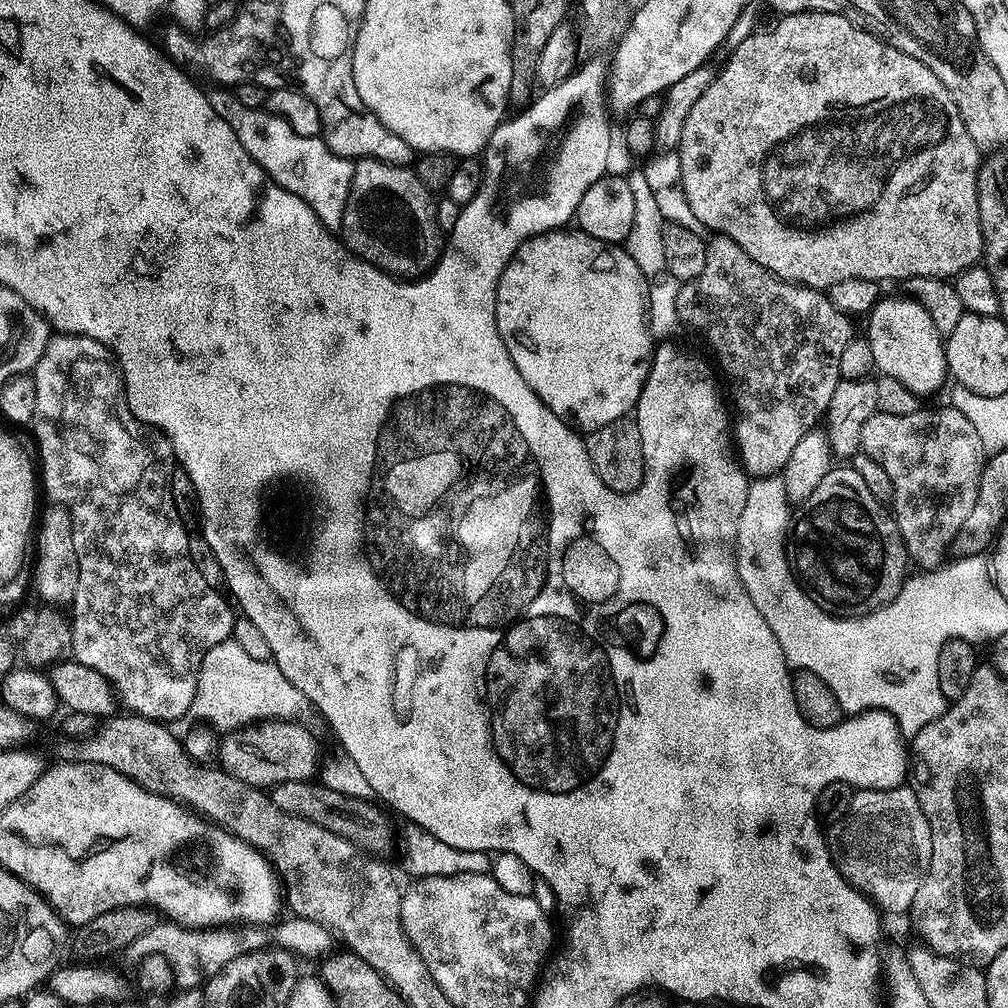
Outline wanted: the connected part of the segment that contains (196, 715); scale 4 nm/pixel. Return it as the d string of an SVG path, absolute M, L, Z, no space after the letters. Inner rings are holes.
M231 638L218 642L202 658L196 674L196 697L190 702L187 719L203 722L227 734L237 728L246 728L261 720L292 720L295 712L306 708L304 696L290 686L286 674L271 662L258 662L250 658Z

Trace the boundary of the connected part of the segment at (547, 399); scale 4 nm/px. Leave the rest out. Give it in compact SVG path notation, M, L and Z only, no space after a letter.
M553 230L531 236L510 258L510 262L502 270L502 278L496 291L496 325L498 334L522 378L526 378L526 386L538 394L538 398L565 424L587 434L606 426L606 422L625 419L635 409L636 403L646 378L652 369L654 341L648 335L648 287L646 278L642 278L642 270L634 263L634 258L622 254L621 245L607 244L598 238L590 238L590 234L579 230Z

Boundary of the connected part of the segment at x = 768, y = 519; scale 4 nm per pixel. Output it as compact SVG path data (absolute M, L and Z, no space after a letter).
M779 475L761 476L753 479L746 494L746 507L742 518L738 518L736 535L736 569L740 581L746 585L750 602L758 606L758 614L766 618L766 626L774 630L778 646L793 669L818 674L826 686L838 698L840 709L846 714L869 710L883 710L896 720L896 725L905 737L911 738L934 718L946 711L946 701L942 686L938 686L938 654L936 646L920 644L920 628L904 628L904 616L898 612L884 612L881 608L868 616L841 618L818 606L801 588L792 573L792 565L786 551L786 541L790 536L790 503Z

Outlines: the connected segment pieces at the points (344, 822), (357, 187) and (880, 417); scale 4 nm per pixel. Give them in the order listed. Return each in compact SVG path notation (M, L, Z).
M312 780L282 782L271 789L270 795L272 804L278 806L278 810L294 818L306 818L306 822L314 822L314 826L322 826L322 830L330 830L330 834L338 834L338 838L346 838L346 842L356 845L357 849L365 853L384 854L380 852L388 852L396 844L393 817L375 799L363 800L338 794L338 790L330 790L322 782Z
M381 160L355 161L350 194L338 229L344 247L389 276L420 278L431 272L442 255L442 233L436 221L433 193L421 185L411 167Z
M945 406L945 408L923 408L921 407L910 414L884 414L877 412L875 416L868 419L866 426L862 426L860 447L863 455L874 458L874 462L878 462L878 466L882 466L882 470L886 470L886 474L890 474L890 482L894 486L890 508L895 515L896 525L902 534L909 557L915 563L917 560L921 564L919 566L921 569L935 570L945 563L944 551L947 553L951 549L952 540L958 534L958 530L962 530L962 522L966 522L966 517L970 515L970 509L973 508L974 502L978 499L978 482L982 478L986 453L981 440L978 438L978 433L974 430L974 426L970 426L970 421L966 419L966 414L962 414L951 406Z

